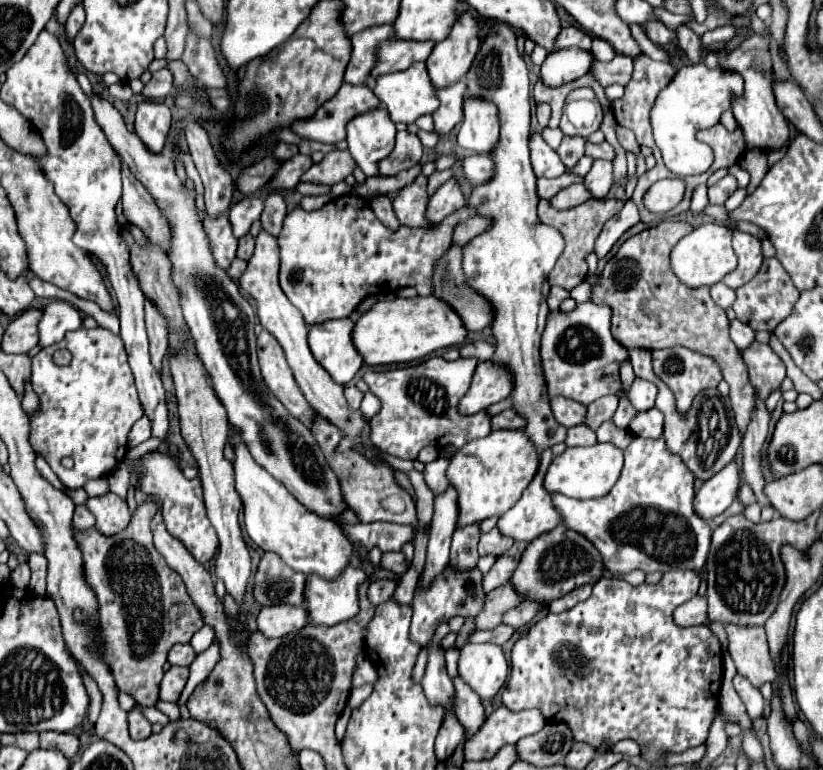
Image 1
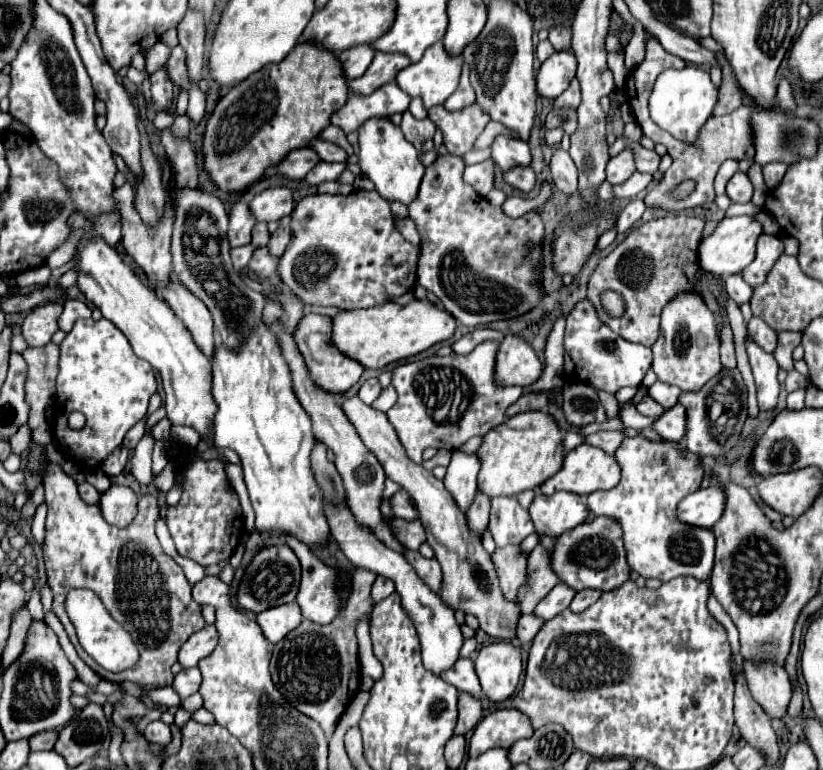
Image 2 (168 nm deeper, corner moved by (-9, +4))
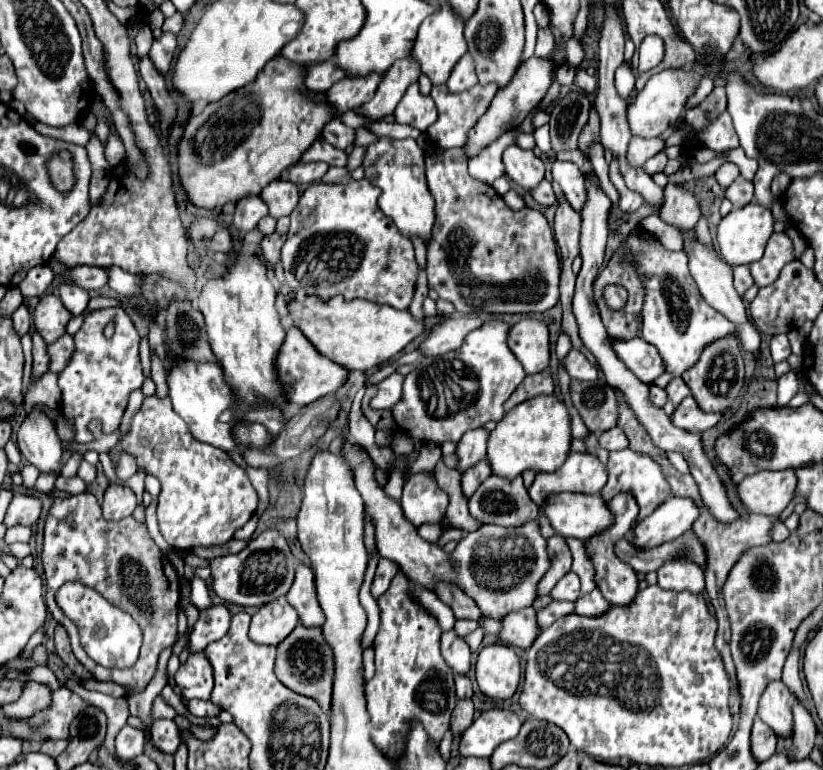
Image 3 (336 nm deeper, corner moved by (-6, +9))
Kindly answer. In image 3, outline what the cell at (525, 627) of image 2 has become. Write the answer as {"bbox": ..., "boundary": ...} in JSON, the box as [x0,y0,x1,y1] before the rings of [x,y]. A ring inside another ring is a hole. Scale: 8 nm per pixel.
{"bbox":[538,602,574,630],"boundary":[[[552,602],[550,606],[546,606],[544,610],[538,612],[538,626],[540,630],[548,628],[550,624],[554,624],[554,620],[568,616],[570,612],[574,612],[574,602]]]}

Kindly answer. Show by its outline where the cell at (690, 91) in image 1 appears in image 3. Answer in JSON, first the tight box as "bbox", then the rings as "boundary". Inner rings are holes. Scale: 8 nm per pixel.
{"bbox":[626,68,698,138],"boundary":[[[670,68],[670,70],[664,70],[656,76],[652,76],[646,82],[646,86],[636,94],[636,98],[628,102],[626,118],[628,118],[628,126],[630,126],[632,136],[636,136],[636,134],[642,138],[660,136],[668,126],[672,126],[682,116],[686,98],[692,96],[696,84],[698,82],[688,72],[684,72],[680,68]]]}

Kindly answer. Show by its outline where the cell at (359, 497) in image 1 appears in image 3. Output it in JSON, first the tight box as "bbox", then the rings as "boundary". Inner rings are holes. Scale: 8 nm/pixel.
{"bbox":[402,472,448,526],"boundary":[[[418,472],[412,474],[404,484],[402,494],[402,510],[406,518],[420,526],[424,522],[438,524],[448,508],[448,494],[438,486],[434,472]]]}

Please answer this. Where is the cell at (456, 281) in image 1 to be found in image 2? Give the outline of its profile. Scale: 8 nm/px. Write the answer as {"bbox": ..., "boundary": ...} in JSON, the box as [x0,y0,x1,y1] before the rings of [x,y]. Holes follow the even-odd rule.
{"bbox":[407,153,543,327],"boundary":[[[449,153],[439,155],[427,169],[421,181],[417,197],[407,205],[409,217],[415,221],[421,237],[421,259],[419,259],[419,285],[435,293],[441,305],[467,327],[489,325],[499,319],[513,319],[533,309],[541,297],[535,289],[535,261],[529,261],[525,251],[527,241],[543,243],[543,221],[535,211],[525,213],[519,219],[509,219],[499,207],[491,207],[481,195],[477,195],[463,179],[463,159]]]}

